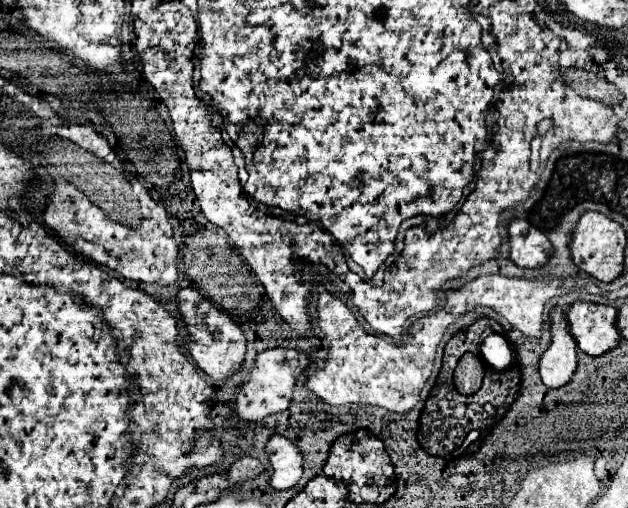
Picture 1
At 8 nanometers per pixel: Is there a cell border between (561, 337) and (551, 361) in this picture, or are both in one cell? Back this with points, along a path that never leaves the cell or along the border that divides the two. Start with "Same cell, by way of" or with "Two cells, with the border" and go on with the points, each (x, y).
Same cell, by way of (560, 349)

